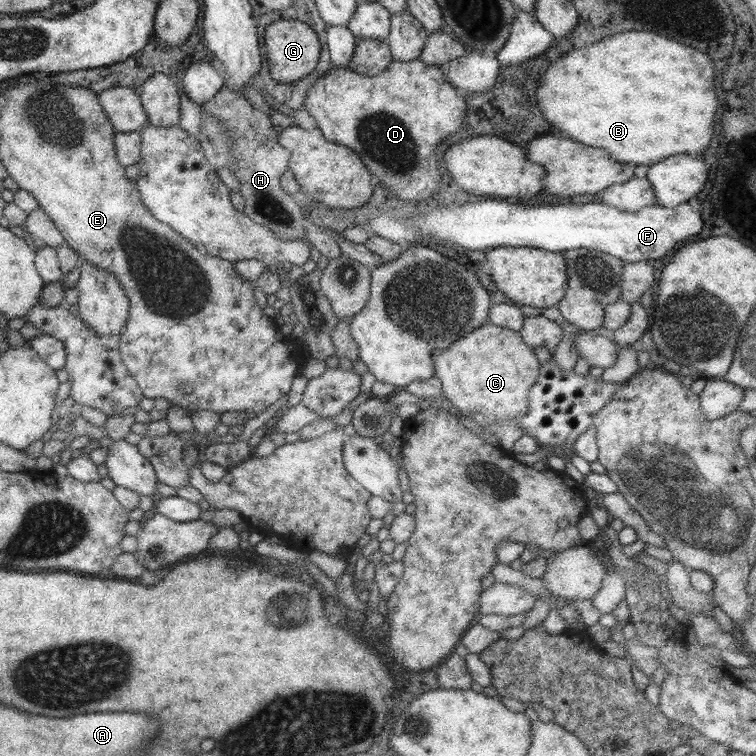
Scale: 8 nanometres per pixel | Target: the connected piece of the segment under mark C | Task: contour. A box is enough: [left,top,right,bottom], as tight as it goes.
[432,322,541,428]

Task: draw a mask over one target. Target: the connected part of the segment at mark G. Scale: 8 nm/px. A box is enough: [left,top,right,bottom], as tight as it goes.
[264,18,320,84]

